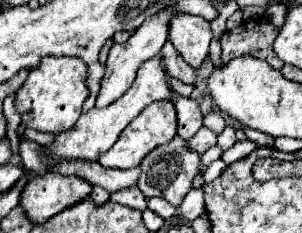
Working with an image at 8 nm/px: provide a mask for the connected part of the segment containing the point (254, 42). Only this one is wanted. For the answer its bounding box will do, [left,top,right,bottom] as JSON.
[221,18,283,70]

